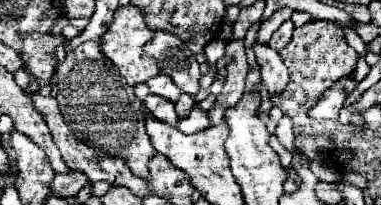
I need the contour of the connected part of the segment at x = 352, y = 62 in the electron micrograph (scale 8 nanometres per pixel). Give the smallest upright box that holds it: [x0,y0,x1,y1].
[271,20,359,122]

